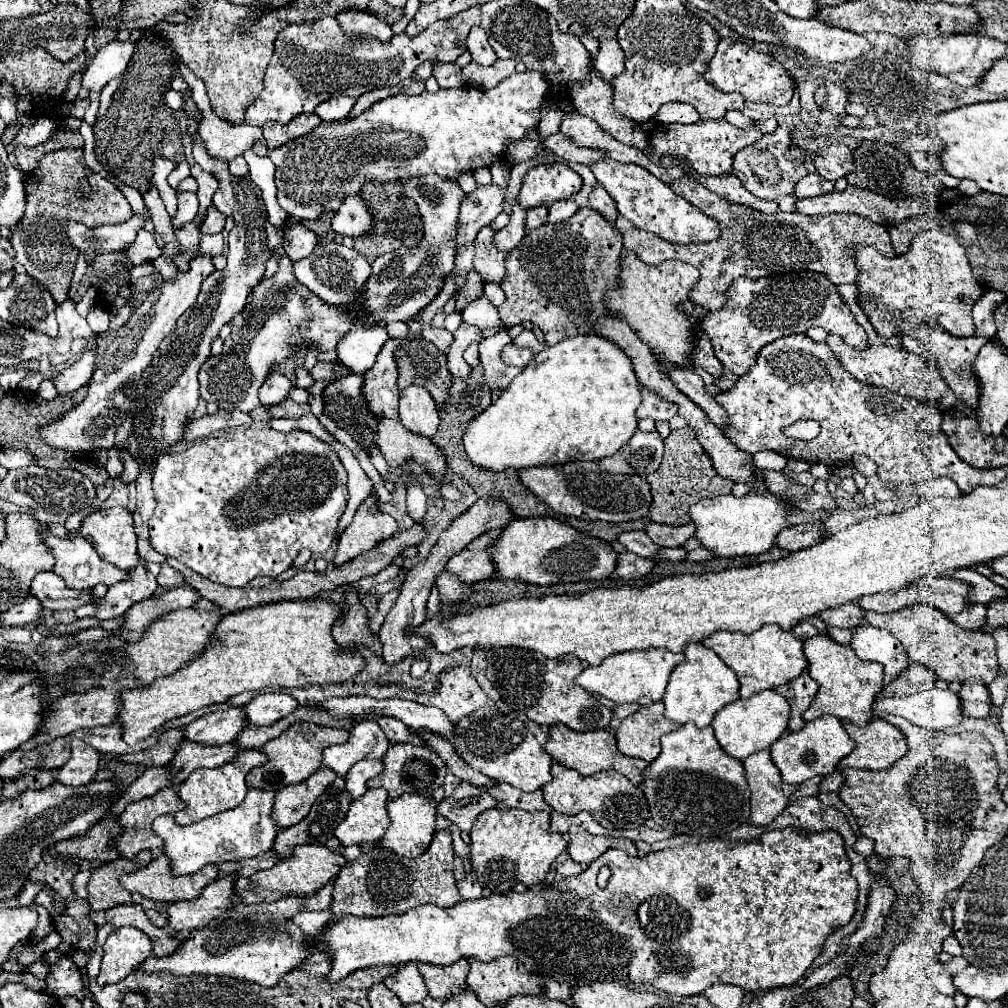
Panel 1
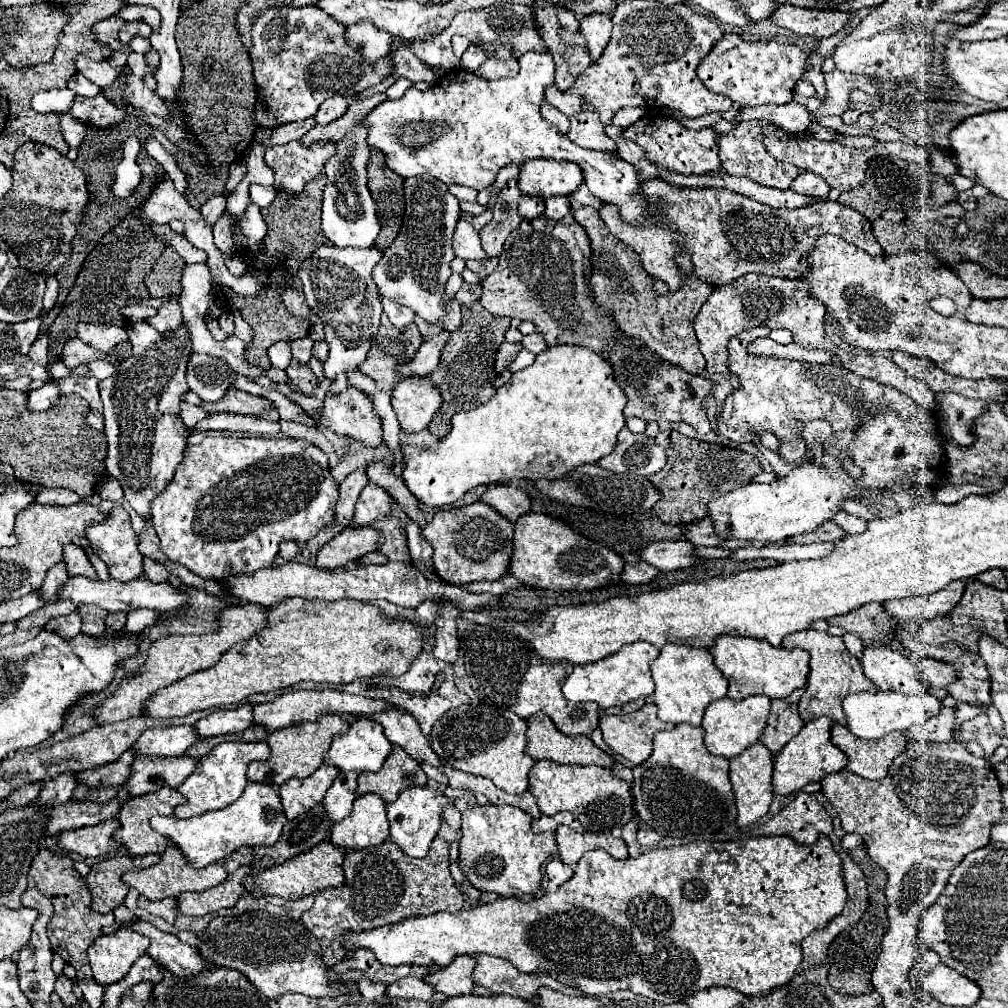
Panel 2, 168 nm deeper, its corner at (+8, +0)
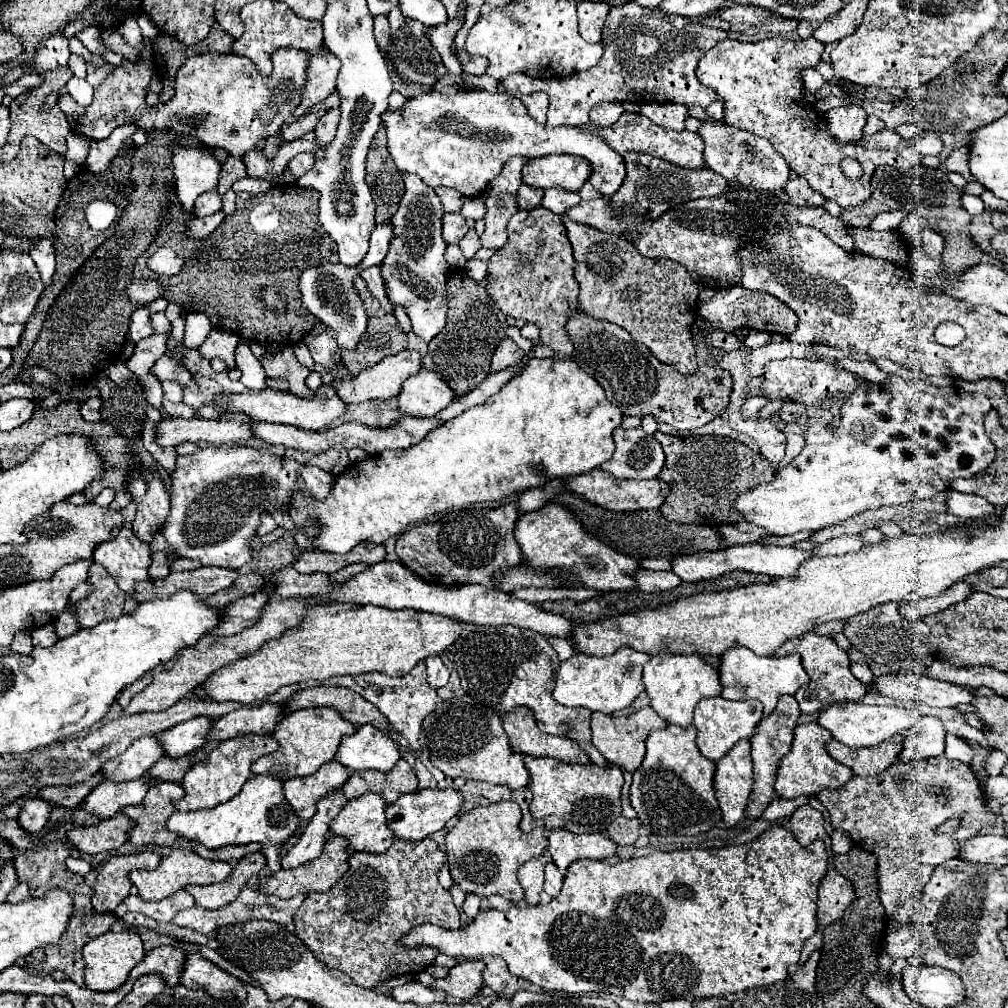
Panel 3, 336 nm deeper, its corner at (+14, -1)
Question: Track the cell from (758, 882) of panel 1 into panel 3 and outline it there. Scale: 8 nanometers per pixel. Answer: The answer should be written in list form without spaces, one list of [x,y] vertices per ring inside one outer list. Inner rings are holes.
[[[773,824],[763,836],[755,838],[749,844],[741,846],[727,846],[717,850],[675,850],[675,852],[653,852],[649,856],[621,860],[621,862],[601,862],[601,860],[577,860],[569,866],[561,894],[553,898],[549,904],[537,904],[537,906],[511,906],[507,912],[497,910],[483,910],[477,914],[477,918],[459,928],[459,930],[443,930],[433,924],[421,924],[413,928],[405,938],[403,946],[435,946],[439,952],[455,956],[455,958],[467,958],[477,960],[483,956],[501,956],[509,972],[525,978],[543,990],[563,990],[571,994],[585,994],[585,992],[605,992],[613,996],[623,996],[633,1002],[663,1002],[663,1000],[697,1000],[697,998],[711,998],[711,996],[723,996],[739,990],[749,990],[755,986],[767,986],[775,982],[783,982],[787,978],[787,972],[791,966],[799,962],[801,948],[807,938],[811,938],[817,930],[817,888],[823,876],[827,874],[827,852],[825,844],[821,840],[815,840],[809,846],[801,846],[789,830],[783,826]]]

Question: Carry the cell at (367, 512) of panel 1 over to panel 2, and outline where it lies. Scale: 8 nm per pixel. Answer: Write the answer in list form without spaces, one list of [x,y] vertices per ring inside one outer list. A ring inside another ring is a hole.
[[[345,527],[337,533],[329,543],[325,543],[317,553],[317,567],[321,569],[337,569],[347,563],[377,551],[381,547],[381,531],[373,527]]]

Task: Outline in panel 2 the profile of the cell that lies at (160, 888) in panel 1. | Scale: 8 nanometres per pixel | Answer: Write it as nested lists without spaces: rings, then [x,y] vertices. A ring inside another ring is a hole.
[[[169,845],[165,849],[165,853],[161,855],[161,861],[153,867],[147,867],[147,869],[141,869],[141,871],[127,871],[123,873],[123,881],[137,889],[143,897],[147,897],[149,901],[159,901],[159,899],[165,899],[165,897],[177,897],[179,893],[185,893],[185,891],[205,891],[205,889],[211,889],[219,883],[223,883],[227,877],[227,871],[223,865],[215,863],[215,865],[207,865],[205,869],[193,869],[185,857],[181,855],[181,851],[175,847],[175,845]]]

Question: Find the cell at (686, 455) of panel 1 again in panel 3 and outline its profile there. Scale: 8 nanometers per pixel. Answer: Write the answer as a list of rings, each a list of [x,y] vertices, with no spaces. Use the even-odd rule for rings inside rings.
[[[655,432],[655,438],[661,442],[667,456],[659,480],[671,486],[671,494],[665,498],[659,510],[673,522],[705,526],[737,524],[743,518],[741,514],[737,514],[737,510],[733,510],[735,498],[775,478],[775,468],[763,454],[753,452],[749,446],[733,438],[713,434],[679,438],[661,432]]]

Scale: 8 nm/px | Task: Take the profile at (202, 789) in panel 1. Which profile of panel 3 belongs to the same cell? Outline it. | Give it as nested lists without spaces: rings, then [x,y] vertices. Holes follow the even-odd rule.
[[[247,734],[241,738],[231,738],[227,742],[221,742],[203,762],[195,764],[183,778],[185,798],[175,802],[177,810],[203,810],[203,808],[215,808],[221,802],[231,800],[235,794],[241,792],[243,784],[253,776],[251,764],[259,760],[265,754],[271,754],[279,748],[277,740],[273,740],[271,734]]]

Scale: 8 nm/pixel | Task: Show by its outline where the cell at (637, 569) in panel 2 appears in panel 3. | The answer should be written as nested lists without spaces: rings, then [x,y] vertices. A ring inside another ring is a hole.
[[[637,570],[637,584],[643,592],[665,592],[679,586],[683,580],[673,572],[653,572],[653,570]]]

